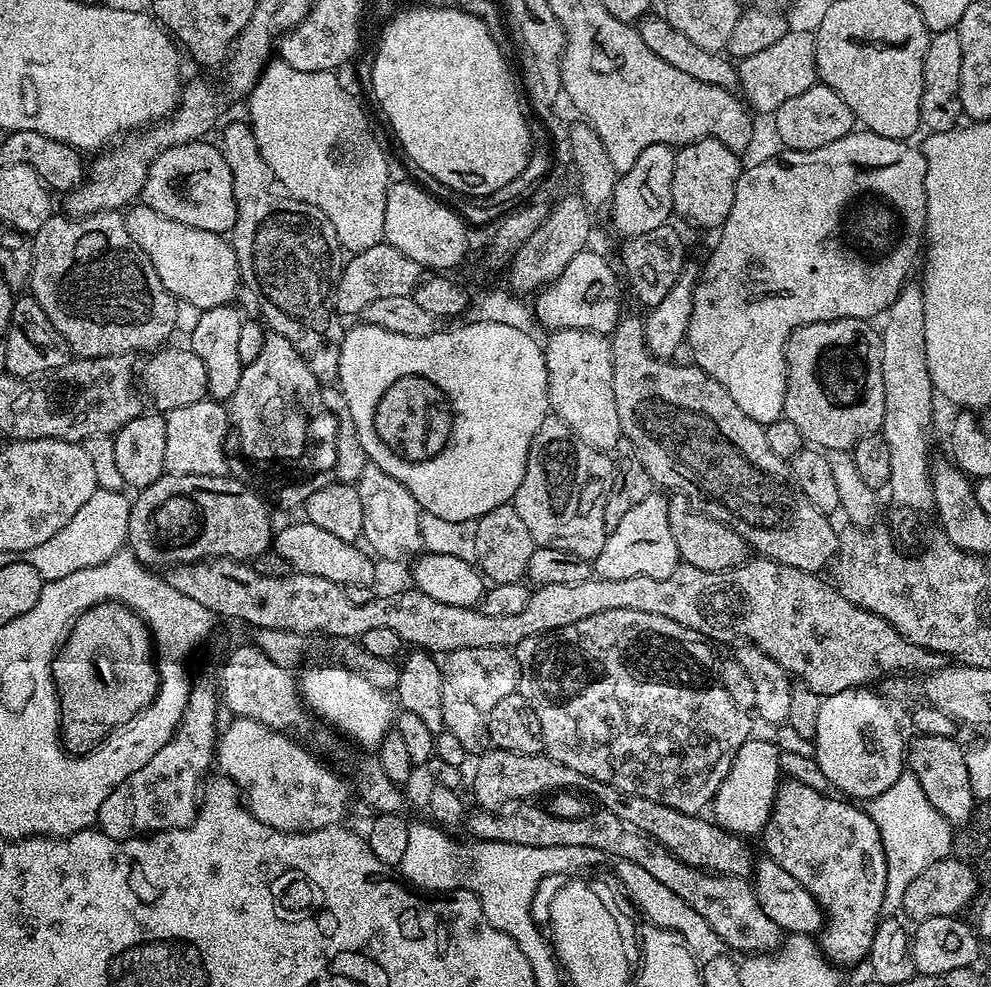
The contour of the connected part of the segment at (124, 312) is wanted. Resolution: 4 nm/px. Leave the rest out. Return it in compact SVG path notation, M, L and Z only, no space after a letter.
M119 211L99 212L93 216L73 218L67 214L53 214L35 232L32 241L32 283L30 295L46 310L46 318L54 322L54 330L66 338L77 357L126 356L143 348L156 350L168 335L176 332L176 302L162 286L150 258L126 234L124 217Z

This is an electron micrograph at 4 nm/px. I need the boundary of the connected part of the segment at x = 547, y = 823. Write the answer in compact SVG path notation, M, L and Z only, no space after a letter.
M532 806L521 807L524 808L521 812L512 812L516 810L499 812L476 810L473 816L471 813L467 817L466 828L469 828L476 835L475 839L480 842L493 840L518 846L582 846L598 850L608 858L629 860L634 862L634 866L642 866L642 870L649 872L650 878L658 878L658 882L662 882L662 886L674 890L674 894L678 894L678 898L682 898L682 902L686 902L686 906L694 906L694 910L698 910L698 914L702 914L702 918L706 918L706 922L714 930L714 934L718 934L718 938L725 945L729 944L734 951L744 952L743 954L768 954L781 943L780 927L774 922L770 922L770 918L766 918L762 906L758 906L756 889L747 879L739 876L718 876L715 872L704 872L701 868L690 866L679 860L674 854L670 854L670 850L666 850L666 846L662 846L662 842L650 838L645 832L632 828L613 812L595 810L596 812L590 813L589 816L576 816L573 820L567 820L566 817L555 816L554 813L547 812L544 808L528 807Z

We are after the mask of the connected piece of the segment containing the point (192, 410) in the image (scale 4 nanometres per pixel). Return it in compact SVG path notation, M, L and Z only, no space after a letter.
M207 398L193 402L188 406L178 406L177 409L164 416L166 422L166 462L164 471L169 476L182 474L198 474L199 476L226 476L229 475L228 456L224 453L224 443L230 436L230 412L219 400Z

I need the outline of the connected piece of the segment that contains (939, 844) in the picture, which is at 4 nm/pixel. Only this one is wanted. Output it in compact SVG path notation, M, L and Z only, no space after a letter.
M905 774L890 786L890 790L882 790L870 801L867 801L868 817L878 826L882 846L886 854L886 894L884 895L884 912L899 913L902 909L902 898L906 894L910 882L926 870L926 866L934 866L934 862L947 860L954 852L954 828L922 794L922 786L918 786L918 778Z

